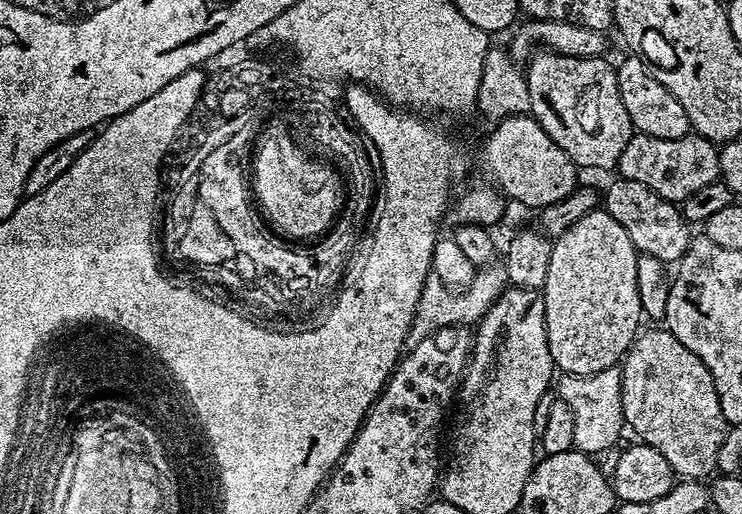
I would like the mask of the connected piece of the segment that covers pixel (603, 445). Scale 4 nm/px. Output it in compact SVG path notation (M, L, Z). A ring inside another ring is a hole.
M607 368L590 376L561 375L556 382L557 395L574 415L573 447L585 455L598 456L598 453L612 447L624 430L624 411L621 406L621 369Z

